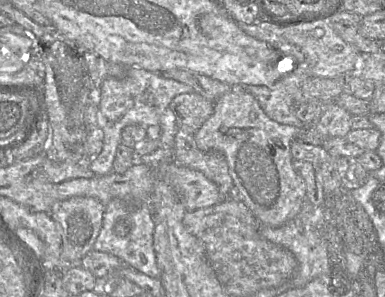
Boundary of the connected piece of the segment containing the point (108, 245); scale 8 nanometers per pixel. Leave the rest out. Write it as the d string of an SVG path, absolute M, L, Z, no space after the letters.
M118 198L112 199L105 207L102 227L93 250L112 254L126 266L133 267L152 278L160 278L153 247L154 221L150 212L150 199L138 208L131 208Z

